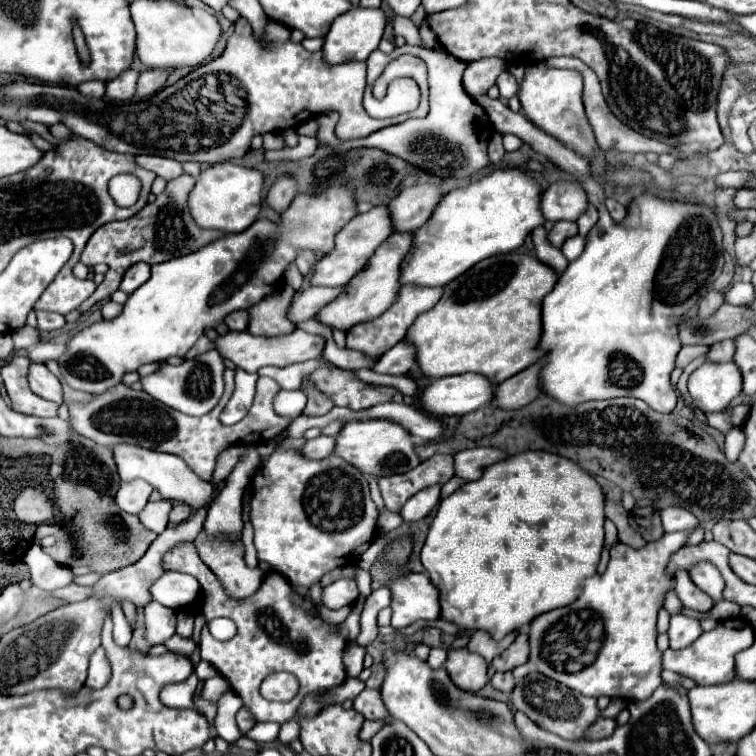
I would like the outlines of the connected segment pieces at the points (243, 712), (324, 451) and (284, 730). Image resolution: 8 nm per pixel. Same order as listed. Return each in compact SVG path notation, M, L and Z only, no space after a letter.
M242 707L238 711L238 714L236 714L236 723L238 728L246 734L246 732L248 732L257 721L248 709Z
M318 436L318 438L312 438L308 440L300 452L302 456L308 456L310 460L322 460L326 456L330 456L334 450L334 438L332 436Z
M292 718L280 726L280 734L278 734L280 744L288 746L292 740L298 740L298 738L300 738L300 720L298 718Z

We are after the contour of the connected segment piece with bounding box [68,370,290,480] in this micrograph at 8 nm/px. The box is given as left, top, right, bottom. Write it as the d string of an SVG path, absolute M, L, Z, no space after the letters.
M232 370L224 372L224 382L226 382L226 390L224 390L218 406L200 418L192 418L182 412L176 412L176 410L160 404L146 392L136 392L124 384L118 384L116 388L110 388L108 392L94 396L94 400L88 404L68 404L70 424L78 434L94 440L96 444L104 444L108 448L112 448L116 444L134 444L134 446L142 446L142 448L156 450L156 452L176 454L202 480L210 480L214 474L214 460L220 450L224 450L230 444L238 444L238 442L266 444L274 434L278 434L284 426L290 424L288 418L278 416L272 408L272 398L280 390L280 386L272 378L258 378L254 404L252 404L248 416L244 420L240 420L238 424L224 426L220 422L220 412L222 412L222 406L226 406L226 400L230 400L230 396L234 392Z

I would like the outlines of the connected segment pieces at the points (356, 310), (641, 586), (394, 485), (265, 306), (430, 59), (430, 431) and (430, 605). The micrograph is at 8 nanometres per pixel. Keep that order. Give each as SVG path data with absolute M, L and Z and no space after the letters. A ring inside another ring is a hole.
M392 234L384 244L380 244L380 248L376 248L376 252L372 254L372 258L368 260L370 264L366 264L346 286L344 292L332 300L328 306L320 308L320 312L316 314L316 320L320 320L320 324L326 324L326 328L330 330L340 330L340 332L348 332L352 326L372 320L376 316L380 316L384 312L384 308L388 308L400 290L398 284L398 276L400 276L400 262L406 256L408 248L412 244L412 234Z
M688 532L664 534L660 540L648 542L638 550L622 542L614 544L610 548L606 572L588 578L574 604L544 612L530 622L530 664L534 664L534 668L544 676L566 684L584 696L610 696L626 700L650 698L650 694L662 684L662 654L656 648L656 616L664 606L666 592L674 588L674 578L668 574L666 566L670 556L684 546L686 536Z
M436 454L406 474L394 474L394 476L380 478L378 484L380 484L385 506L395 512L395 507L399 507L399 503L406 502L416 492L428 486L434 486L434 484L440 484L440 486L446 484L454 476L452 462L454 462L452 456Z
M288 284L280 286L274 294L260 300L260 304L252 304L252 308L246 308L250 314L248 332L258 336L280 336L294 330L294 324L286 318L286 308L292 302L296 290L292 290Z
M404 44L402 48L396 48L392 54L384 54L382 50L374 50L366 64L368 64L368 78L378 78L384 68L396 60L402 54L414 54L422 60L426 60L428 66L428 86L430 86L430 112L426 118L414 118L406 120L402 124L394 124L388 128L382 128L366 138L358 140L348 140L348 142L336 142L334 136L334 126L338 122L338 114L328 110L316 116L314 120L318 122L318 134L316 138L322 144L328 144L330 148L336 150L352 150L352 148L380 148L382 152L388 152L392 156L398 156L406 160L408 164L422 168L442 180L448 178L470 178L474 172L484 170L490 164L488 158L488 144L494 134L494 126L486 112L464 92L462 88L462 72L466 68L466 62L456 60L452 54L444 50L426 50L420 46L410 46ZM452 126L462 126L458 132L452 132Z
M384 402L366 410L350 410L334 406L328 414L320 418L300 418L306 422L306 428L324 428L330 422L354 422L354 420L390 420L406 428L412 436L422 440L438 440L444 432L444 426L438 418L428 416L418 406L408 406L404 402Z
M408 572L388 582L392 592L392 628L402 630L418 620L440 618L440 602L434 584L426 574Z

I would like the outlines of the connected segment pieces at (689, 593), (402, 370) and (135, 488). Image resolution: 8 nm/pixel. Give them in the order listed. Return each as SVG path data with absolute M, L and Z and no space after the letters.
M682 568L676 570L674 576L676 576L676 594L682 600L684 608L706 612L706 610L710 610L714 606L714 600L708 594L704 594L702 590L698 590L694 586L694 582L690 580L690 576Z
M404 342L396 344L386 354L382 354L378 362L372 366L372 370L380 374L406 374L412 366L414 366L414 348Z
M134 480L134 482L122 482L120 484L120 490L116 494L116 504L124 510L124 512L130 512L130 514L138 514L146 502L148 502L148 496L152 494L152 486L144 480Z

